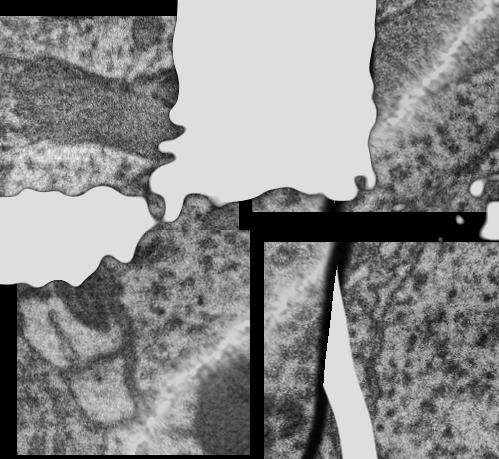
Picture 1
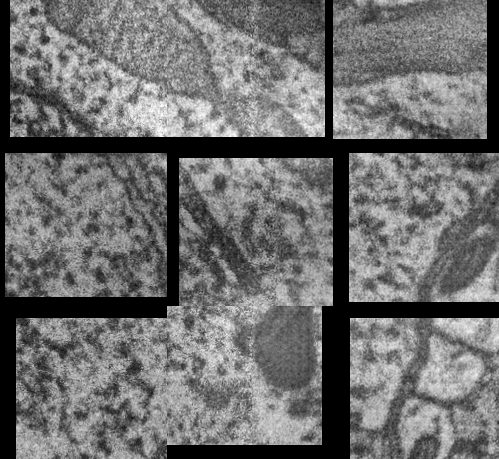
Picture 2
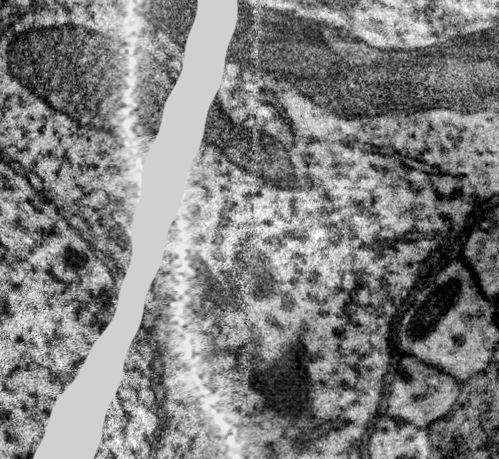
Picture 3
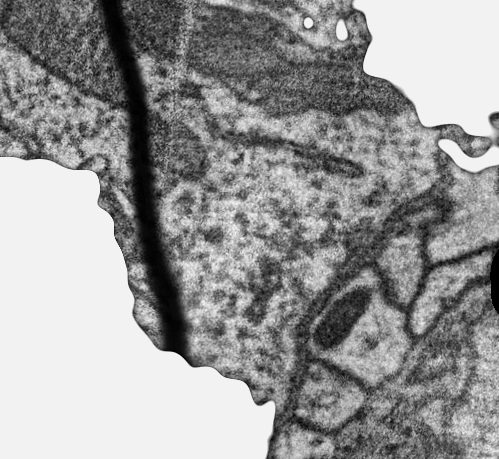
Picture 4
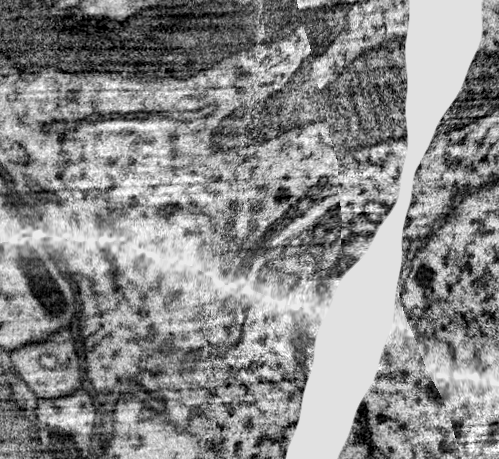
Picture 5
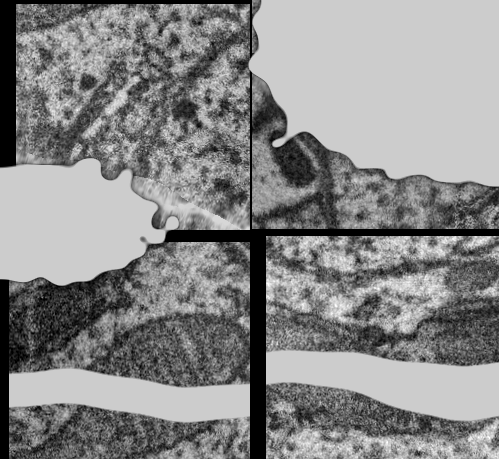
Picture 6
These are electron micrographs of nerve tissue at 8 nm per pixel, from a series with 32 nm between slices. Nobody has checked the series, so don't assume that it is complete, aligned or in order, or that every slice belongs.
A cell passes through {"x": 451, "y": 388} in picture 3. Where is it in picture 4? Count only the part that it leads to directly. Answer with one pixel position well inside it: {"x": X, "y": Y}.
{"x": 346, "y": 398}

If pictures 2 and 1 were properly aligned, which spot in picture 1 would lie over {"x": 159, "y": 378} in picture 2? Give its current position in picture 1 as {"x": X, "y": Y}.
{"x": 401, "y": 419}

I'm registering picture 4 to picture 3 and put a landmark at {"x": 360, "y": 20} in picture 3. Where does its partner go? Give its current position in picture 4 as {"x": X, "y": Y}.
{"x": 295, "y": 18}

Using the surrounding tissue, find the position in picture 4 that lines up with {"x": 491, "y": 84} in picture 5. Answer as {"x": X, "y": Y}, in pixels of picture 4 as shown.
{"x": 41, "y": 23}

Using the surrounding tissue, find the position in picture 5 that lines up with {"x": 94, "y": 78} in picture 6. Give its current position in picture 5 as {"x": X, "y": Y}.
{"x": 290, "y": 193}

